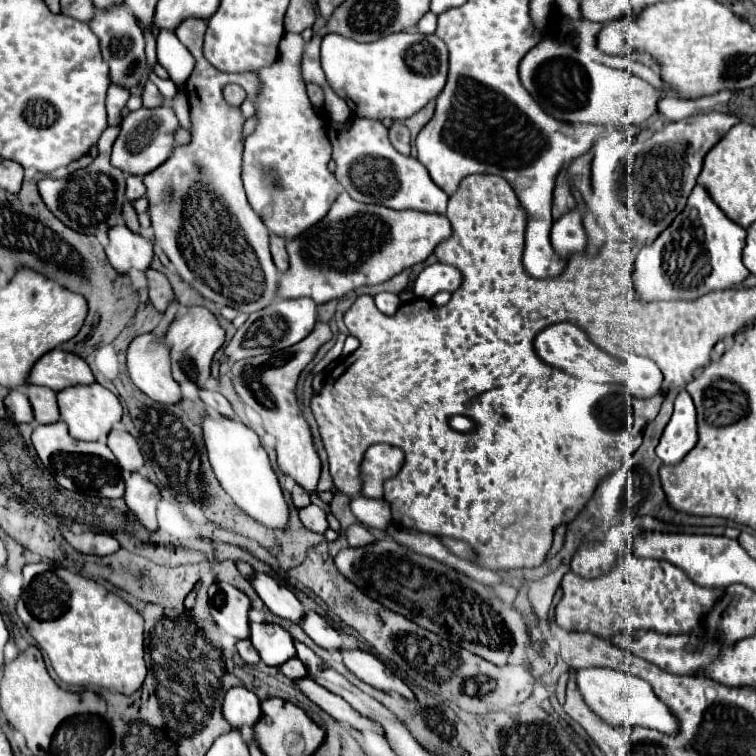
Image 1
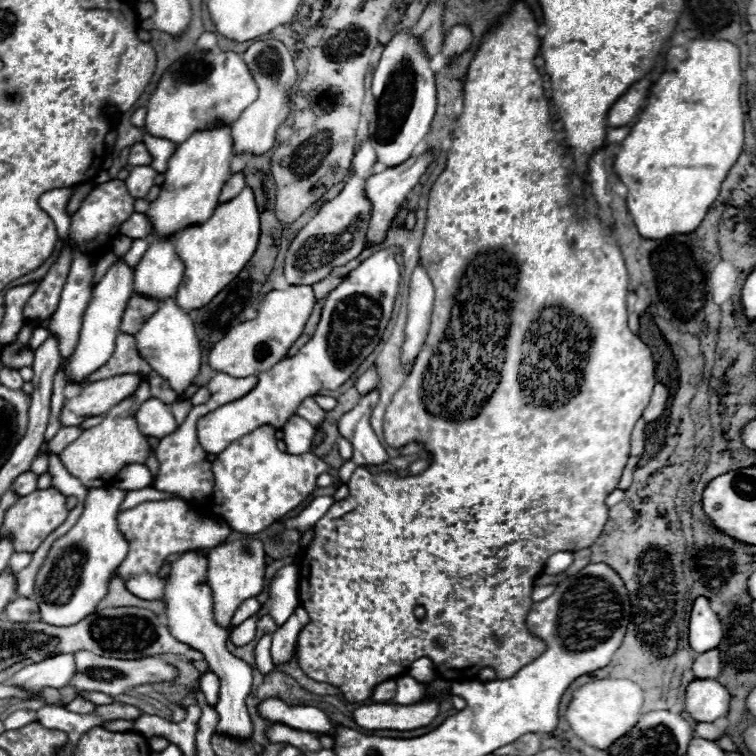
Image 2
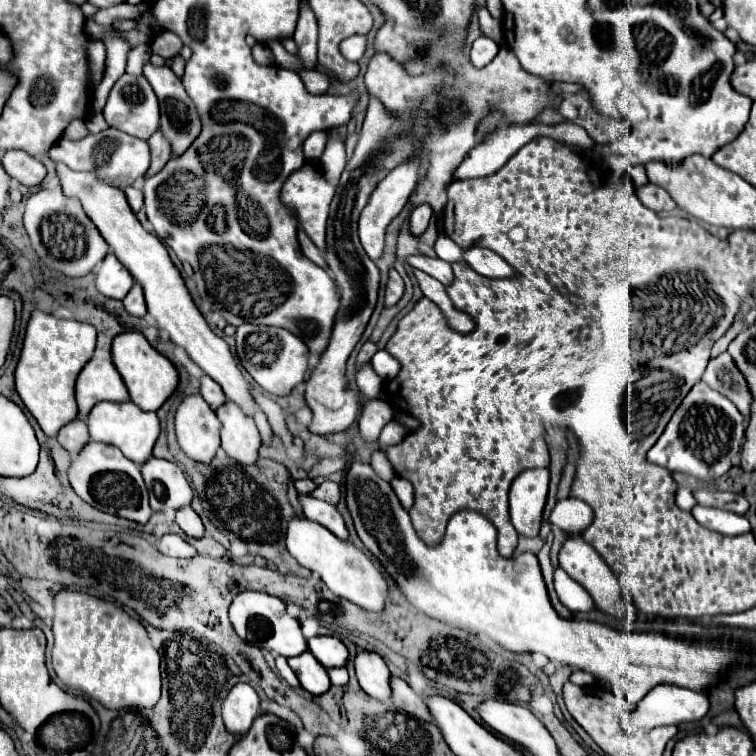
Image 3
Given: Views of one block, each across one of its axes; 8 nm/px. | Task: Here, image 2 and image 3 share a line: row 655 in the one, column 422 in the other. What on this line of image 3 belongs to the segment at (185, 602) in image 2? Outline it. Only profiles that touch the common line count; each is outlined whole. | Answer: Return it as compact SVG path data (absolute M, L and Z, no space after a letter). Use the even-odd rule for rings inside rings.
M420 204L414 208L414 212L410 214L410 230L418 236L426 230L428 222L430 222L430 216L432 216L432 208L430 204Z

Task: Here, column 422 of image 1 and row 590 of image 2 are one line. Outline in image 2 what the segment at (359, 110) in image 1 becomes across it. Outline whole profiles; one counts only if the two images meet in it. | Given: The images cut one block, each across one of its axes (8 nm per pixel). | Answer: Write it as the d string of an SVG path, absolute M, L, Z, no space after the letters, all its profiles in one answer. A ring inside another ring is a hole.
M90 488L84 500L84 512L76 526L52 544L34 586L42 622L52 626L72 626L96 612L98 602L106 596L114 568L118 568L128 554L128 544L116 526L118 506L124 496L126 490L118 488Z

